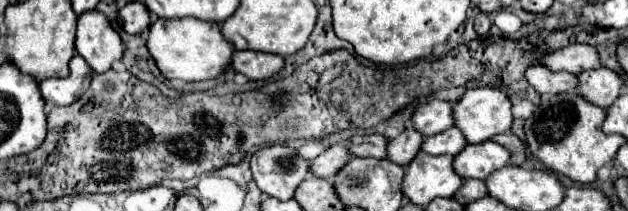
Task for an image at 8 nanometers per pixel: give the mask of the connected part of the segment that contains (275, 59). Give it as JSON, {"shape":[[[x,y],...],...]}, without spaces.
{"shape":[[[234,52],[232,68],[240,74],[246,74],[250,80],[268,80],[284,68],[282,56],[272,56],[266,52]]]}

